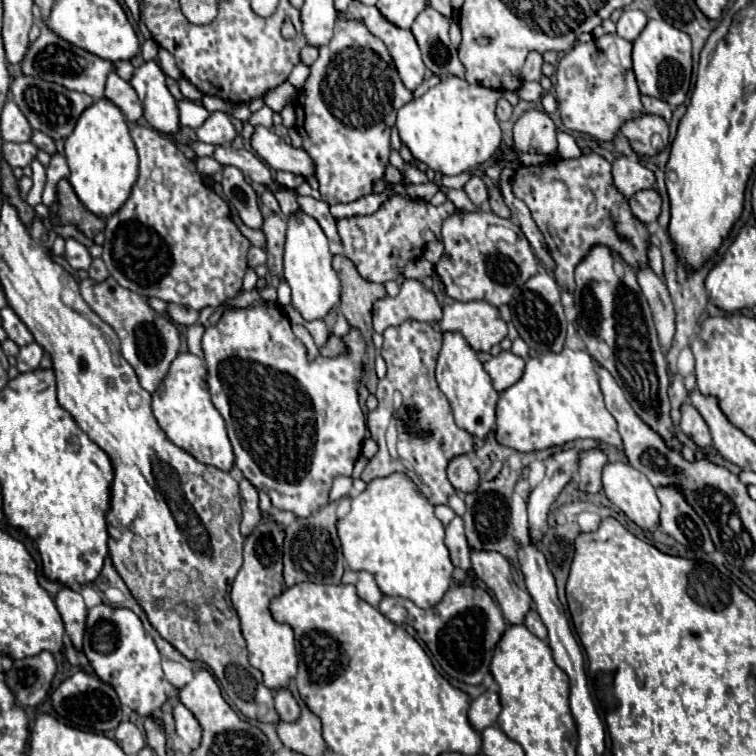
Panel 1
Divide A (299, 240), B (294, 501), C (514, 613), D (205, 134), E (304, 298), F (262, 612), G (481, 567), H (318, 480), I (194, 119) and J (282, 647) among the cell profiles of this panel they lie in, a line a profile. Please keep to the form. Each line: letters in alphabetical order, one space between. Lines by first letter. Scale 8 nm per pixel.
A E
B H
C G
D
F J
I

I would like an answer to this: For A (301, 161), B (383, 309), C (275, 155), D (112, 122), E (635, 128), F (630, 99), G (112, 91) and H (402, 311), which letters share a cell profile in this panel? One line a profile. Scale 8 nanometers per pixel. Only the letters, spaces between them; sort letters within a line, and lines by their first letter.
A C
B H
D
E
F
G

